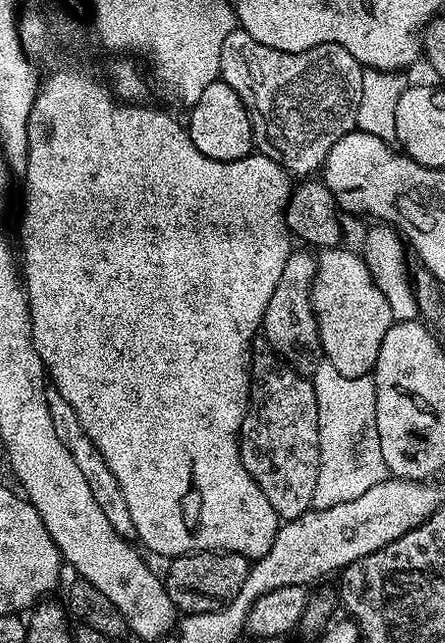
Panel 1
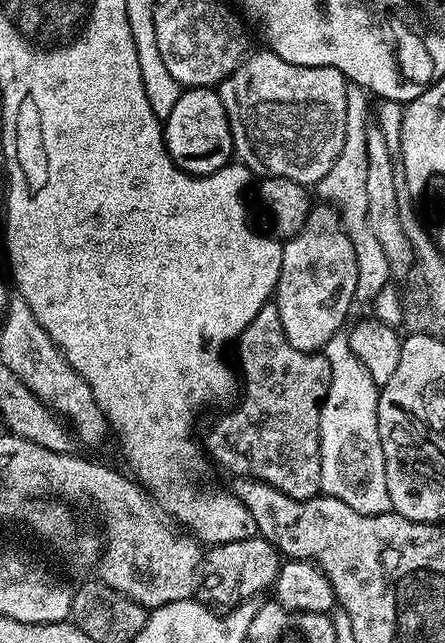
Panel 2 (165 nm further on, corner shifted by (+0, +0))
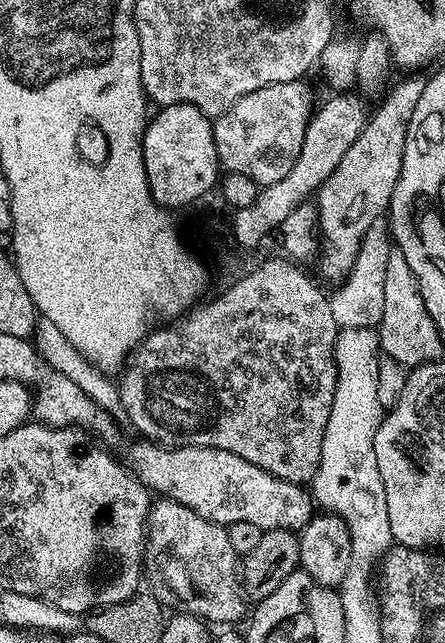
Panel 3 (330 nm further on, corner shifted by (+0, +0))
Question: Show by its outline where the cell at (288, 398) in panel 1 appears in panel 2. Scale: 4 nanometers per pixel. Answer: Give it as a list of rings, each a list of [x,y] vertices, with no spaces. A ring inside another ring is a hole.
[[[268,303],[265,308],[262,310],[258,310],[258,314],[254,318],[254,322],[250,322],[250,326],[246,326],[246,330],[241,336],[238,338],[238,345],[240,344],[240,368],[238,364],[238,372],[242,377],[242,392],[244,388],[244,397],[240,400],[240,405],[237,406],[233,412],[228,412],[224,417],[221,418],[220,421],[217,422],[216,425],[213,426],[212,429],[208,432],[208,452],[213,456],[214,459],[217,460],[218,463],[221,464],[222,467],[225,468],[228,472],[233,472],[233,477],[236,478],[251,478],[254,480],[261,480],[262,482],[266,482],[270,486],[274,486],[278,490],[282,490],[282,494],[286,494],[290,498],[298,498],[299,500],[305,500],[306,498],[314,498],[315,496],[321,495],[320,491],[320,483],[322,482],[322,462],[320,461],[320,411],[322,410],[322,406],[324,405],[324,399],[326,398],[326,394],[330,390],[330,378],[332,377],[332,363],[328,361],[326,357],[324,357],[320,352],[303,352],[302,350],[296,350],[294,346],[290,346],[290,342],[285,338],[284,331],[282,330],[282,318],[278,316],[278,310],[276,309],[275,303]]]

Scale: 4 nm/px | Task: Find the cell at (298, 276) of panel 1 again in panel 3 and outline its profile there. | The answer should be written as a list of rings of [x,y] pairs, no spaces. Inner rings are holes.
[[[423,83],[396,84],[383,93],[380,106],[369,115],[364,123],[362,134],[354,138],[354,146],[342,154],[342,162],[326,178],[326,182],[316,192],[314,203],[316,206],[316,217],[320,223],[321,249],[318,253],[318,265],[320,264],[321,281],[333,280],[339,282],[345,280],[354,266],[354,260],[358,258],[358,250],[369,239],[368,231],[376,219],[383,217],[388,210],[388,203],[392,197],[394,186],[398,182],[398,174],[402,170],[402,154],[406,146],[406,130],[410,126],[410,118],[414,118],[414,106],[422,99]]]

